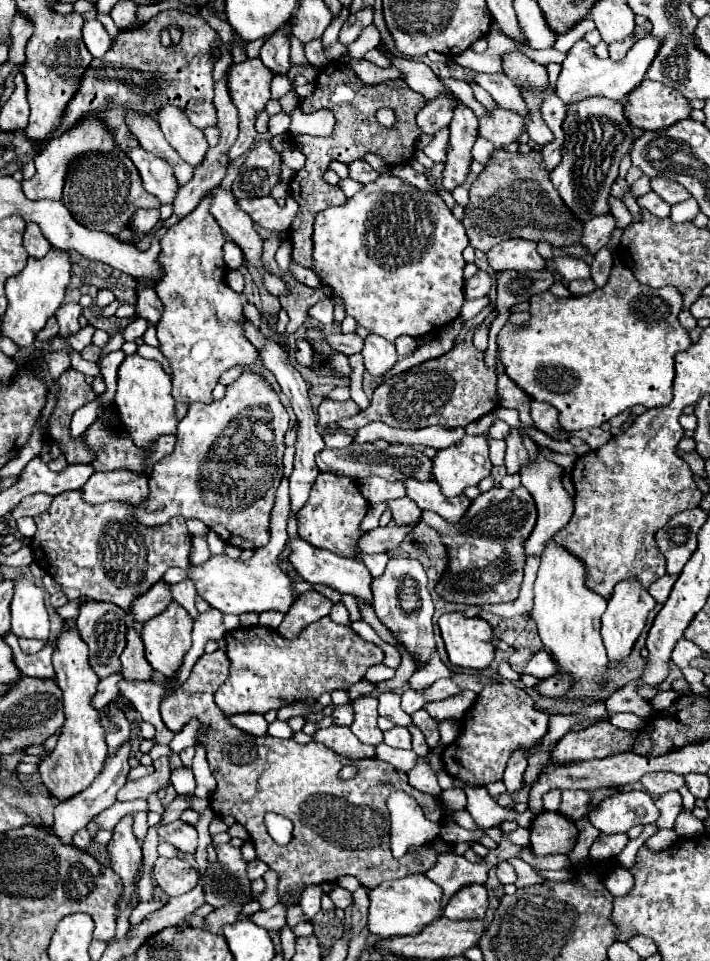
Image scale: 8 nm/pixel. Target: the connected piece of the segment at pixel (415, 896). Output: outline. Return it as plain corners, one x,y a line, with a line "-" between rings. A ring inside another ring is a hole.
410,873
394,881
384,881
370,889
370,911
368,911
368,931
380,937
402,937
418,935
420,929
442,917
442,895
440,887
430,881
424,873

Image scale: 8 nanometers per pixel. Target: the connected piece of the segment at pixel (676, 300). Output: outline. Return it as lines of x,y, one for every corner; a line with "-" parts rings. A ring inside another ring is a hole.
614,265
608,283
588,295
558,299
552,293
540,293
530,299
530,319
522,325
506,323
496,337
498,357
506,375
522,387
532,399
554,405
560,411
560,423
568,431
600,427
622,411
642,405
656,407
672,401
674,357
688,349
688,331
678,323
682,299
675,287
654,289
636,281
632,271

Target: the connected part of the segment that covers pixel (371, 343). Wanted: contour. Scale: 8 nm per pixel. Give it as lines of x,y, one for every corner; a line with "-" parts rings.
368,335
362,349
364,365
374,377
382,377
396,363
396,349
380,335

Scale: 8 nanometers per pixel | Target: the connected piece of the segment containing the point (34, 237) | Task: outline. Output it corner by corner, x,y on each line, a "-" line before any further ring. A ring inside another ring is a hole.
28,223
24,231
24,247
30,257
44,257
50,249
48,239
42,235
40,227
36,223

